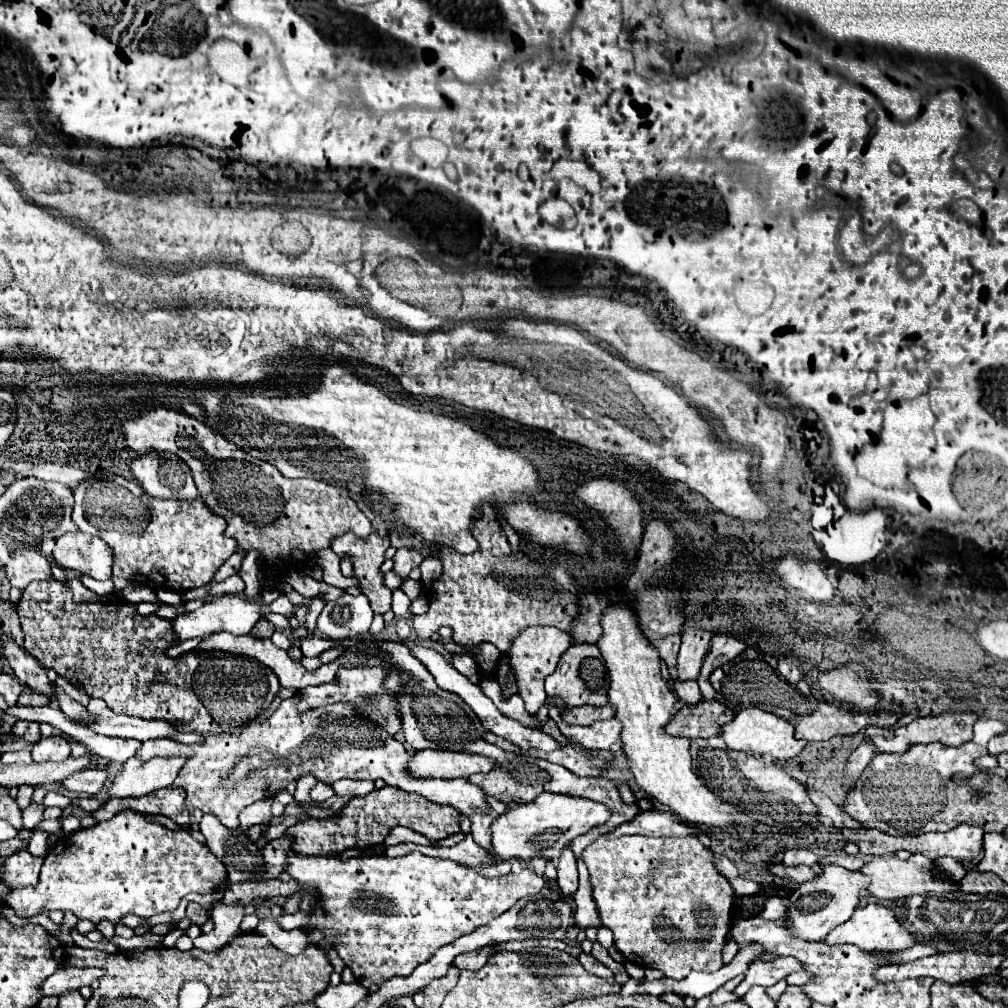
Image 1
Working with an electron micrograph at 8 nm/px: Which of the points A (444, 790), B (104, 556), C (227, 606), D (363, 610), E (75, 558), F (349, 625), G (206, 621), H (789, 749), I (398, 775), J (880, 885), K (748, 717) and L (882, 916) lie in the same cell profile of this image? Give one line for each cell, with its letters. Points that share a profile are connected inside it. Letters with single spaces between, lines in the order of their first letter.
A I
B E
C G
D F
H K
J
L

